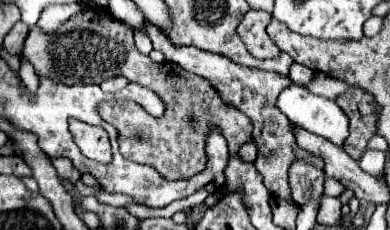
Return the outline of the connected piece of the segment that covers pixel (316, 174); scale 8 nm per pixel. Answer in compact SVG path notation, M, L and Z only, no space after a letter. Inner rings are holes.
M296 159L288 169L288 183L292 189L292 201L304 205L310 199L320 199L324 189L324 171L314 165Z

